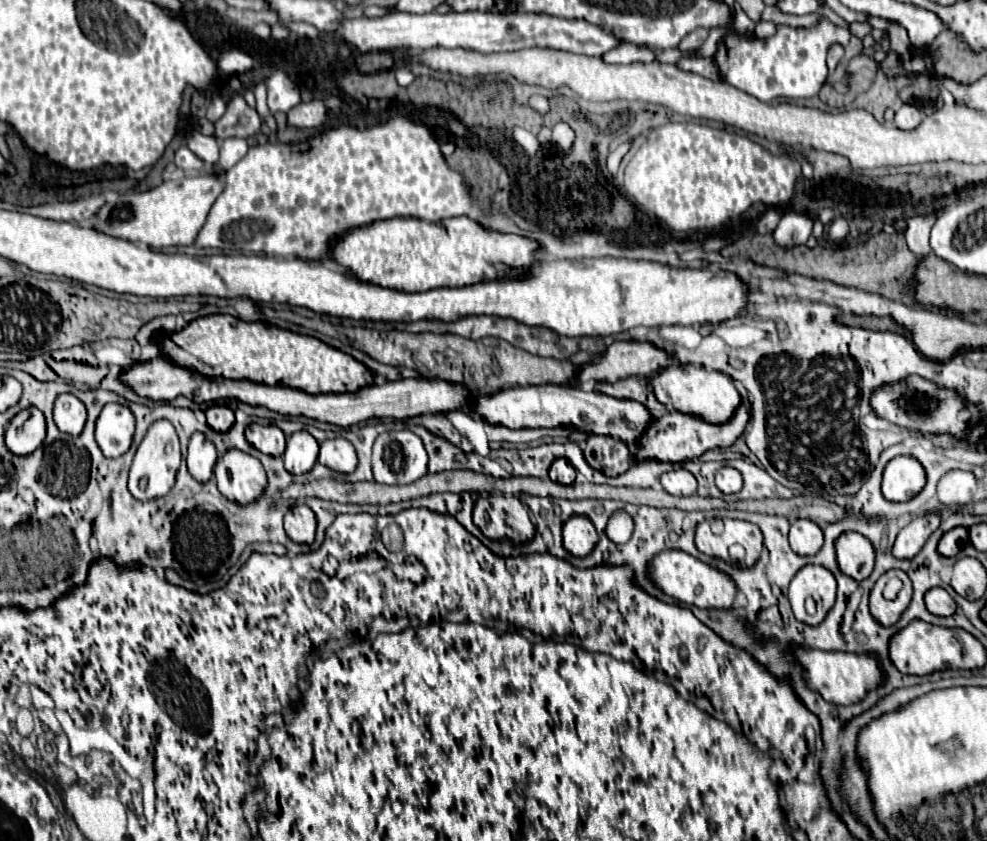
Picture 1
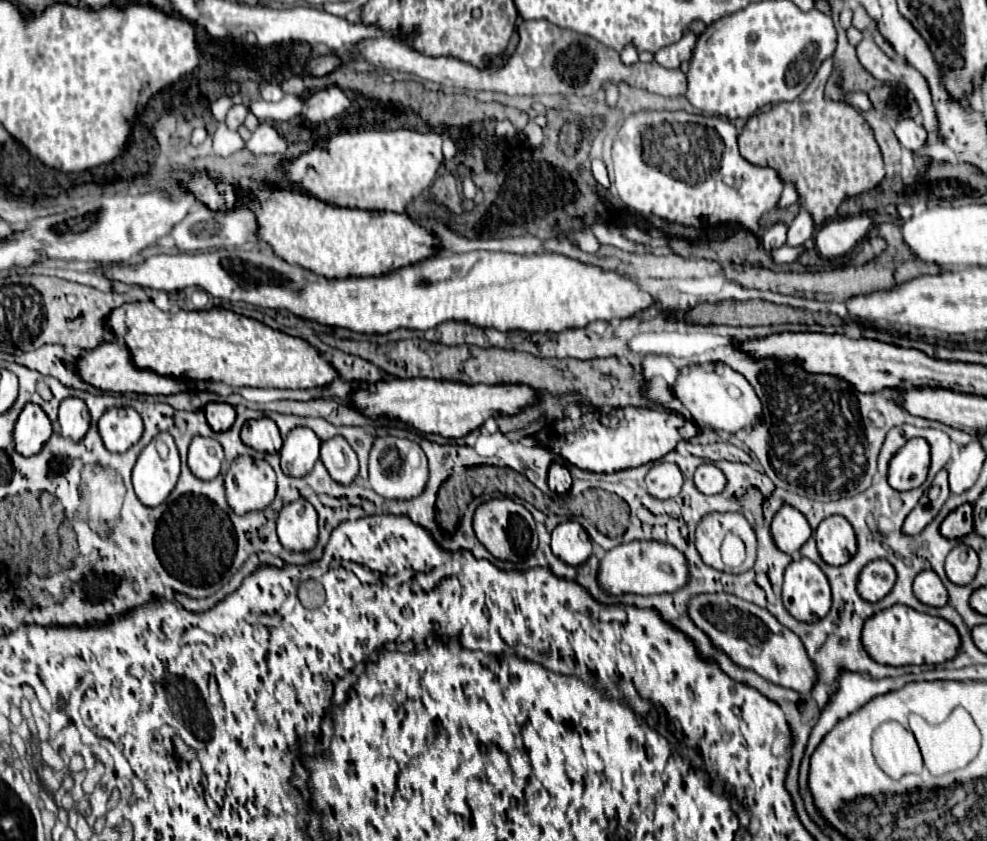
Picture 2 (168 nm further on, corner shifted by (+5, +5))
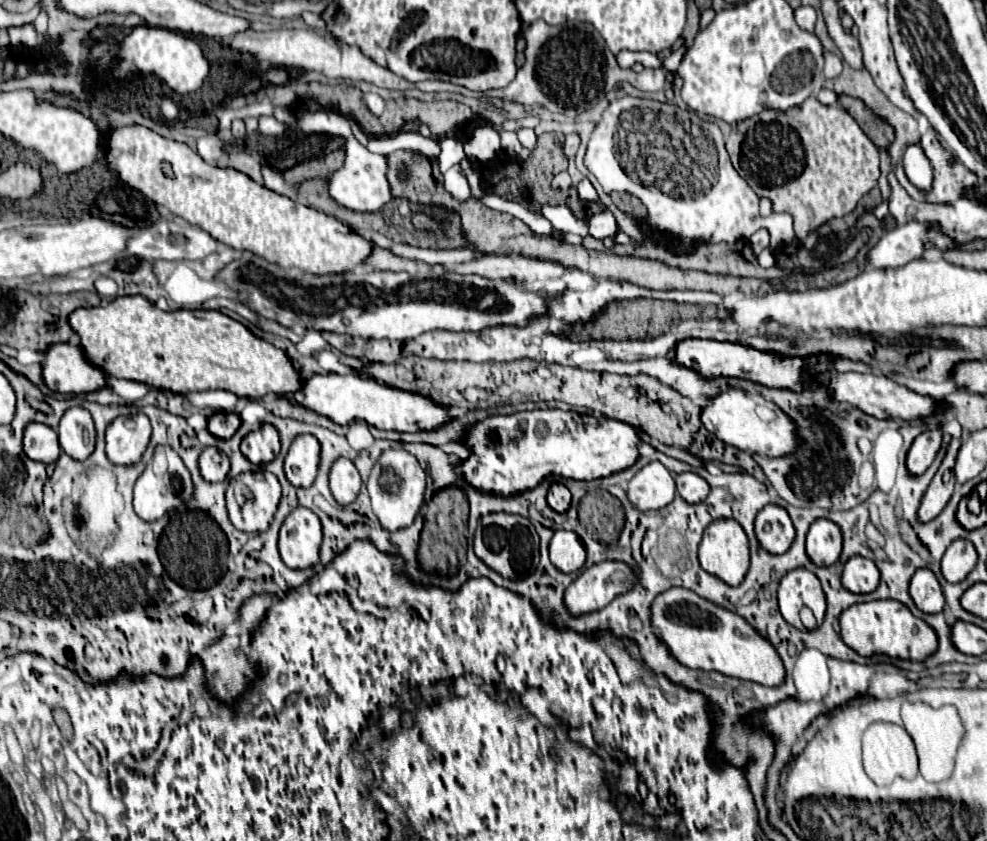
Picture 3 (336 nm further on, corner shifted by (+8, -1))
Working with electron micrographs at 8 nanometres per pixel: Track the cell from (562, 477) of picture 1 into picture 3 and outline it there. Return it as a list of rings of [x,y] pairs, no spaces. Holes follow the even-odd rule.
[[[553,482],[549,488],[549,494],[547,494],[547,502],[555,512],[565,512],[571,504],[571,492],[567,490],[565,484]]]

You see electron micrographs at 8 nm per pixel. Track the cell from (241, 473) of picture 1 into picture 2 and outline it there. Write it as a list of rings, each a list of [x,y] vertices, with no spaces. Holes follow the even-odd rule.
[[[236,458],[224,474],[224,490],[236,514],[266,508],[276,496],[276,474],[266,460]]]

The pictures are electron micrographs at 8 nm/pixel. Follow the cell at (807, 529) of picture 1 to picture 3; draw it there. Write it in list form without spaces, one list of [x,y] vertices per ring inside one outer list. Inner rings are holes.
[[[767,504],[755,518],[755,534],[761,544],[771,554],[785,554],[795,540],[795,528],[787,510],[775,504]]]

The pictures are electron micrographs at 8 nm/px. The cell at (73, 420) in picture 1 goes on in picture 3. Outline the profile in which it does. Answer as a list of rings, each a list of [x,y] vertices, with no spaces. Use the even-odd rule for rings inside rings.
[[[71,408],[63,414],[59,424],[59,442],[61,448],[73,460],[85,460],[95,450],[95,426],[93,418],[83,408]]]

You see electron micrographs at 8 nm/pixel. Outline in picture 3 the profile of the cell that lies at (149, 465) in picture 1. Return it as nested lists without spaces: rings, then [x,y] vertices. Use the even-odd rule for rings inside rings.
[[[169,448],[165,454],[169,454],[167,472],[157,476],[149,464],[135,484],[133,510],[145,522],[159,520],[193,494],[193,480],[183,460]]]

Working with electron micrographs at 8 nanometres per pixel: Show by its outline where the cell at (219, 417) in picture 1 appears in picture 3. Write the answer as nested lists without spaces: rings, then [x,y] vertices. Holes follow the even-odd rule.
[[[217,412],[209,418],[209,432],[217,438],[223,438],[223,440],[229,440],[237,428],[239,428],[241,420],[237,414],[229,414],[229,412]]]

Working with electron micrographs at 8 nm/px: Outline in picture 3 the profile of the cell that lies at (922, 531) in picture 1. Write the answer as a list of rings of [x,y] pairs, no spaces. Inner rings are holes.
[[[951,438],[949,446],[945,448],[943,462],[941,462],[937,474],[933,476],[933,480],[931,480],[927,492],[925,492],[925,496],[921,500],[921,506],[919,506],[919,520],[921,522],[933,520],[945,508],[945,504],[949,502],[949,498],[953,494],[953,488],[955,488],[953,466],[955,466],[959,446],[961,446],[961,440]]]

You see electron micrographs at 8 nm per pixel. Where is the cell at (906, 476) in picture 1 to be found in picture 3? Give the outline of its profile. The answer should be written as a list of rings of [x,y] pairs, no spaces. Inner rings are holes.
[[[939,426],[939,428],[919,434],[913,440],[911,450],[907,454],[907,468],[911,474],[923,474],[931,466],[931,462],[935,460],[941,448],[941,438],[943,438],[943,430]]]

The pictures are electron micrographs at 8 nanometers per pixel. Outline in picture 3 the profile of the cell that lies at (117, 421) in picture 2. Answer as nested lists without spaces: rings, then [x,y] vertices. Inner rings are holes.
[[[143,412],[131,418],[119,416],[107,428],[107,456],[117,466],[139,464],[149,446],[149,438],[151,422]]]

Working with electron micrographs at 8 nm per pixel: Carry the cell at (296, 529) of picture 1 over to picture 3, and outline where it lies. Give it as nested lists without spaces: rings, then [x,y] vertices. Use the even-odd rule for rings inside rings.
[[[295,508],[281,526],[279,552],[289,568],[309,568],[319,562],[323,528],[319,516],[307,508]]]

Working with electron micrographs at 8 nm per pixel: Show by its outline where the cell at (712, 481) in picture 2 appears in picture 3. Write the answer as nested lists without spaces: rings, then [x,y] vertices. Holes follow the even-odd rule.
[[[693,472],[677,474],[675,484],[677,484],[677,494],[689,504],[703,502],[707,498],[707,494],[709,494],[707,482],[699,474],[693,474]]]

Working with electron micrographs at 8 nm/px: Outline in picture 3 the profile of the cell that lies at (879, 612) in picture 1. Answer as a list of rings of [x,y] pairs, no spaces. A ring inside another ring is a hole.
[[[853,556],[843,564],[841,584],[845,590],[855,594],[865,594],[879,586],[879,570],[875,562],[863,556]]]

